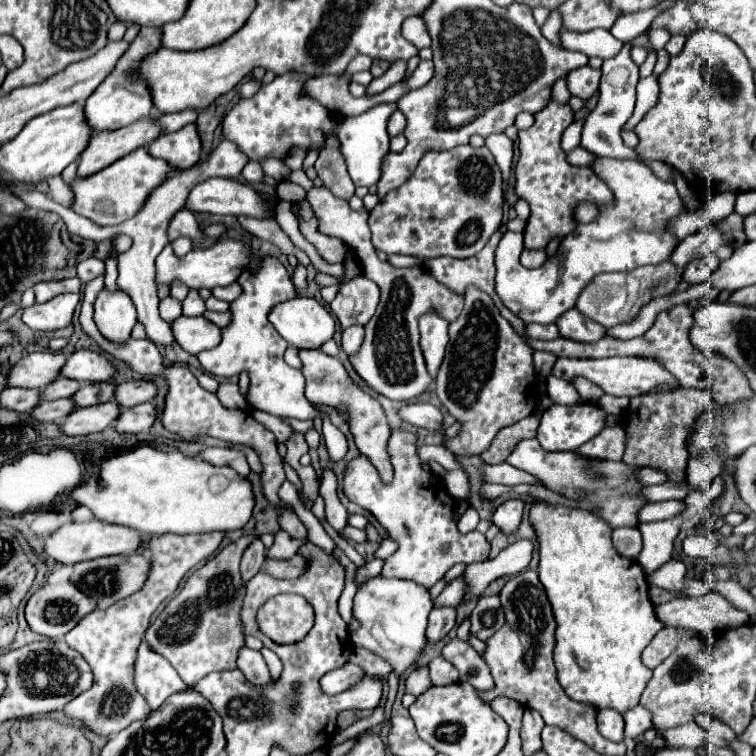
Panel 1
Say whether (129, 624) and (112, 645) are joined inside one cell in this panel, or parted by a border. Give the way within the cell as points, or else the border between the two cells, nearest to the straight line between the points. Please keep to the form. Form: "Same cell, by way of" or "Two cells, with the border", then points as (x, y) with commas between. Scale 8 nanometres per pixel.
Same cell, by way of (119, 633)

